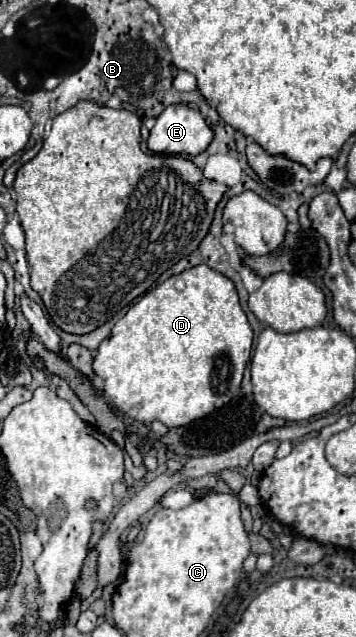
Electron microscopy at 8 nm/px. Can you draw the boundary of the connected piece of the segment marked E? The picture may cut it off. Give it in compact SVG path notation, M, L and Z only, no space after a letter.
M185 104L167 106L147 140L147 148L155 154L197 156L207 150L213 140L213 130L205 124L199 110Z

